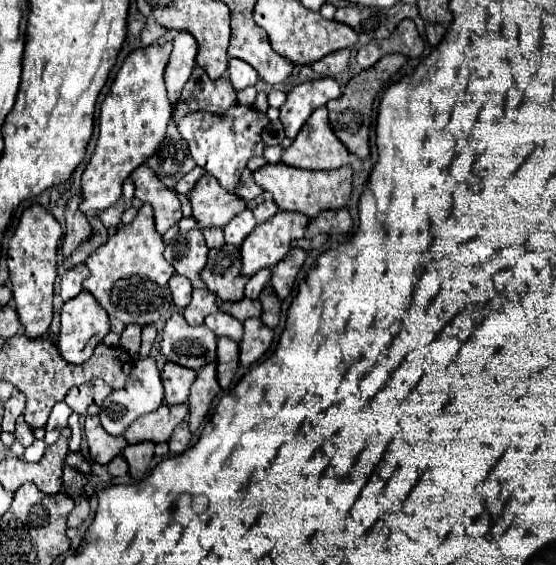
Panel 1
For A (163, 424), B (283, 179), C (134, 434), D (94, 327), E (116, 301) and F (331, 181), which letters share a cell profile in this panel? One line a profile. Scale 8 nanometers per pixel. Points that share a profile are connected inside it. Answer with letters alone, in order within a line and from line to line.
A C
B F
D
E

